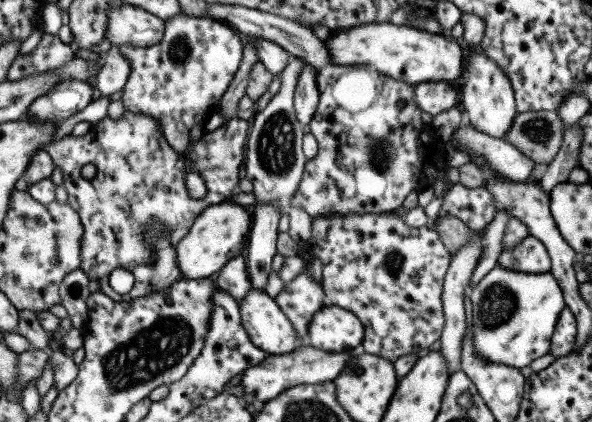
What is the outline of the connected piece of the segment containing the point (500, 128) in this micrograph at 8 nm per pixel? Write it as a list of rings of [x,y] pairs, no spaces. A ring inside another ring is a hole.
[[[465,45],[465,53],[467,58],[461,80],[460,101],[460,108],[465,114],[465,121],[481,133],[486,133],[497,139],[505,139],[518,113],[510,79],[477,45]]]

